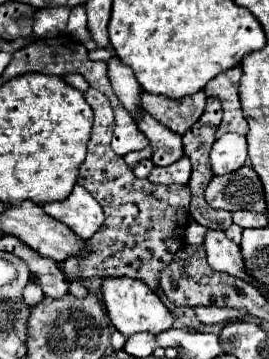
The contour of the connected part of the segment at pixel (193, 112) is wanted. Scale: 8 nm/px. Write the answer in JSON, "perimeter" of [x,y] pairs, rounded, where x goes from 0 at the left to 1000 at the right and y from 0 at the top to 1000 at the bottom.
{"perimeter":[[[751,253],[691,265],[677,276],[625,276],[610,265],[528,265],[528,298],[580,337],[647,370],[691,370],[751,320],[766,292],[766,265]]]}

